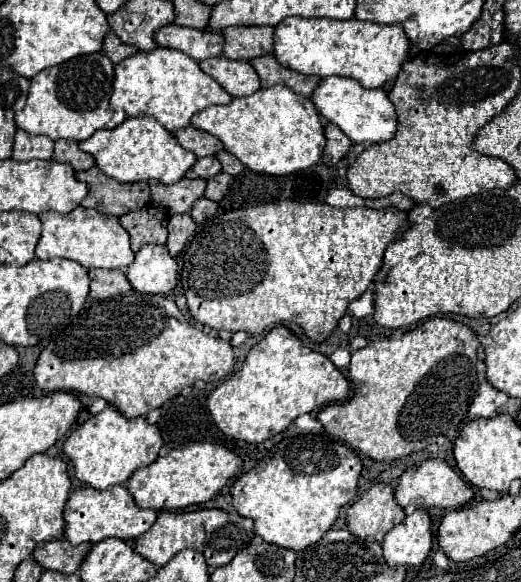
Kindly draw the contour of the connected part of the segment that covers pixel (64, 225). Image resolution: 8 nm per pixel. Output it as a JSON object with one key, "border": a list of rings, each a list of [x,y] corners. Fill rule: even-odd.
{"border":[[[76,207],[66,215],[46,211],[40,215],[40,223],[42,223],[42,237],[36,245],[38,259],[64,257],[80,263],[86,269],[92,269],[92,267],[126,269],[134,259],[128,233],[120,225],[118,217],[114,215],[102,215],[96,209]]]}

